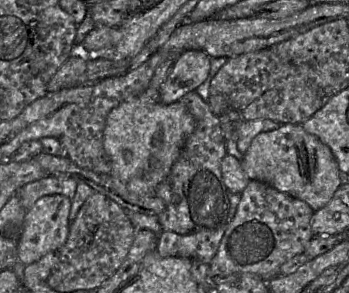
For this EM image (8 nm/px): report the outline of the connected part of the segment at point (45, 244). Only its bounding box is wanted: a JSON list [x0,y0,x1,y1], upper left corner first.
[17,194,71,263]

